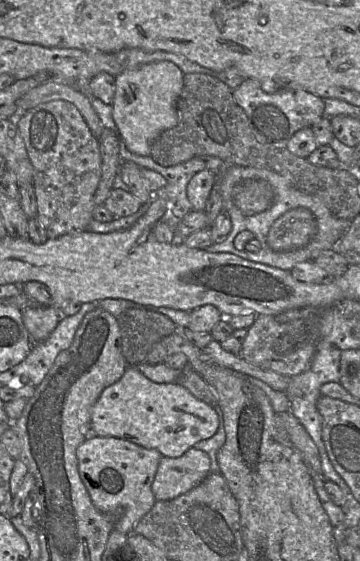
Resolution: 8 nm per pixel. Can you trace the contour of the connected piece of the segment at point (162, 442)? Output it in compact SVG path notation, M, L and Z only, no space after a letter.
M130 365L124 375L105 388L91 409L90 428L100 437L116 437L147 449L156 449L164 457L176 458L218 429L213 406L197 399L178 383L155 383Z

